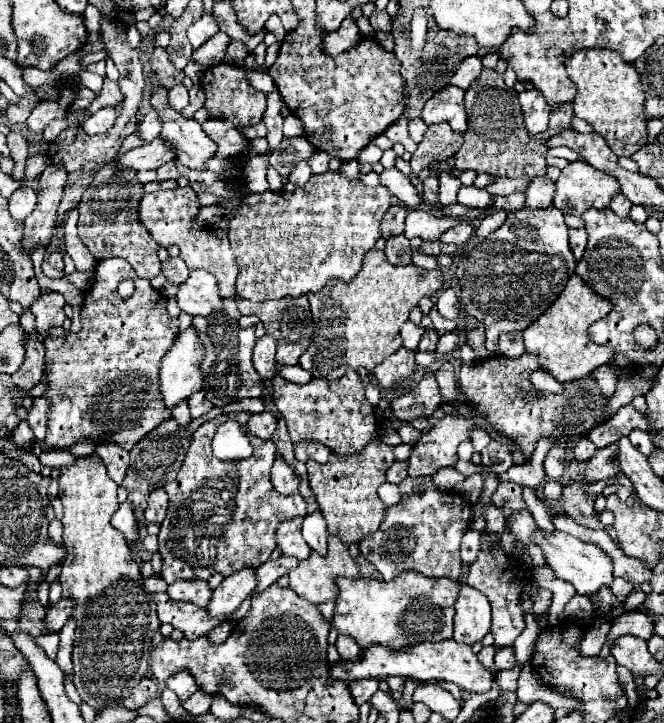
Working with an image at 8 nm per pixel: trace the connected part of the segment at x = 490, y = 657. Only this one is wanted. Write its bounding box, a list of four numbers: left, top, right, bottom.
[477,645,498,673]

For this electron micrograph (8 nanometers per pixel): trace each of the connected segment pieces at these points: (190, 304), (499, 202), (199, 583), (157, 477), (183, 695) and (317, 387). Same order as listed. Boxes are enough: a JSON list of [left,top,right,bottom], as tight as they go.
[[175,270,221,316],[489,192,525,212],[167,580,211,608],[121,418,189,520],[167,670,199,702],[273,372,383,456]]

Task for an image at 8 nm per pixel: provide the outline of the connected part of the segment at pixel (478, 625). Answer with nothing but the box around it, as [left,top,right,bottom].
[453,584,491,644]

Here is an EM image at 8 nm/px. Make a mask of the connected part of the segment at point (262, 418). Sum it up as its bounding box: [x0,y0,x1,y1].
[247,412,277,440]

